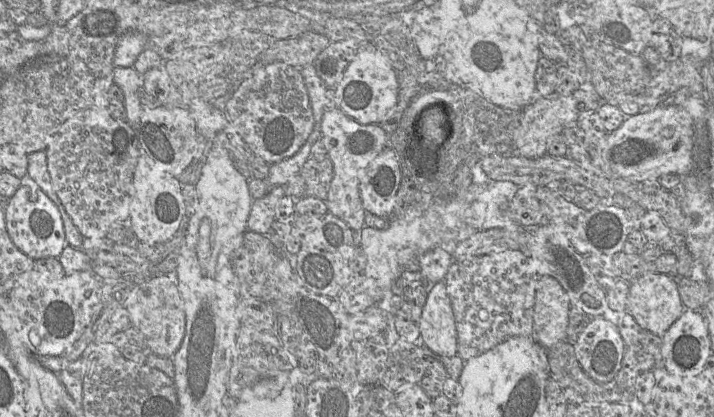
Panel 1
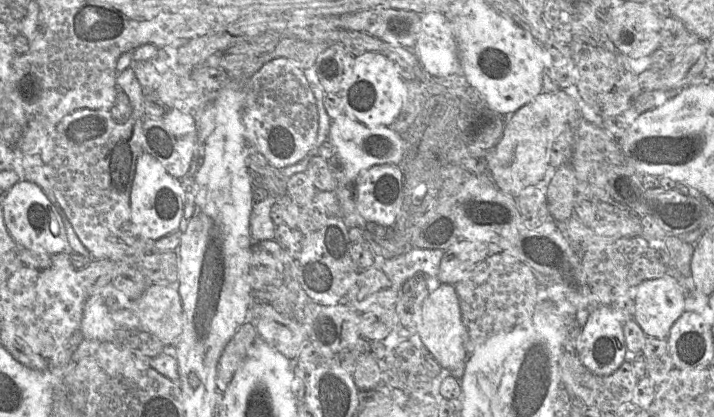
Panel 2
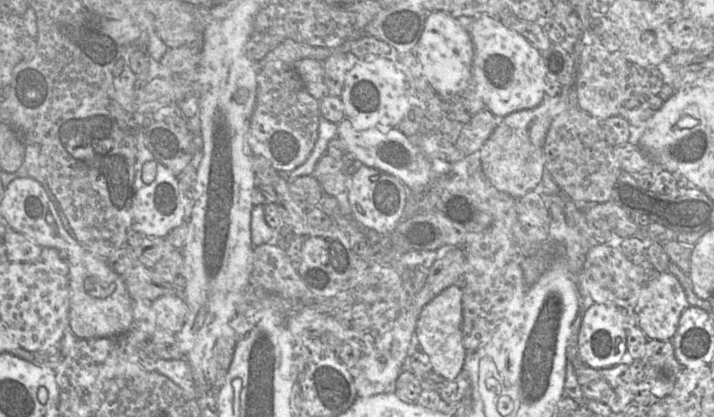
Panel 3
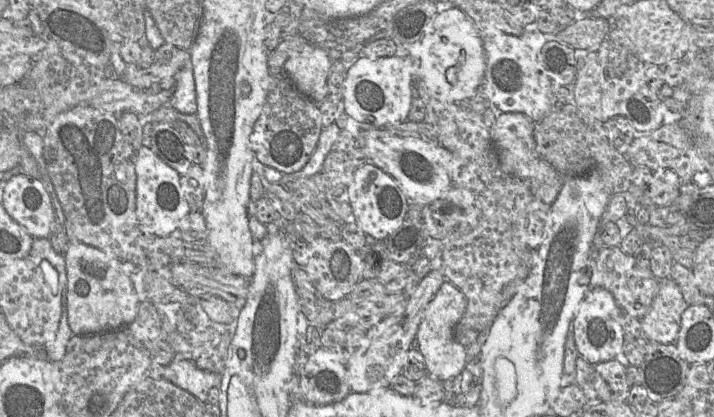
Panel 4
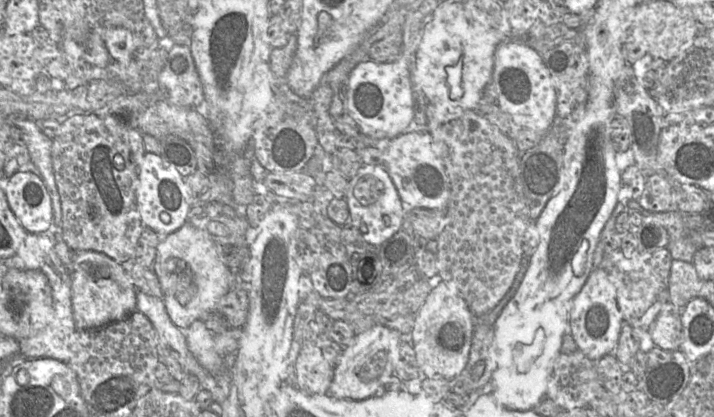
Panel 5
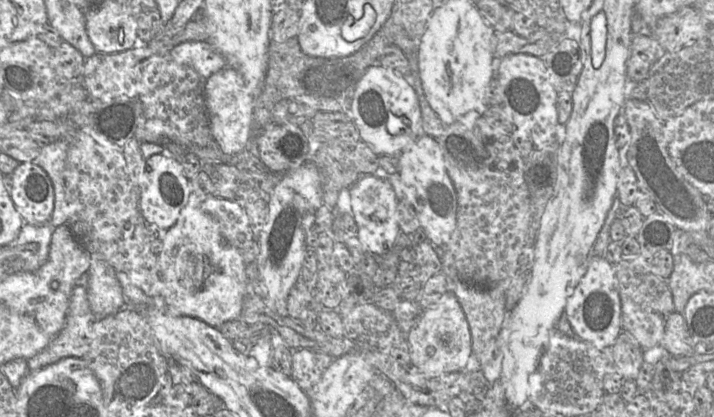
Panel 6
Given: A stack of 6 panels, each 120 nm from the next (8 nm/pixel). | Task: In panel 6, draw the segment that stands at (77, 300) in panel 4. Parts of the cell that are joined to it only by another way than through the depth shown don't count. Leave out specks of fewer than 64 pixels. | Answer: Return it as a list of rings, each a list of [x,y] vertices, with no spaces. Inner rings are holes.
[[[91,256],[87,274],[88,302],[95,315],[107,316],[128,307],[116,271],[106,261]]]

